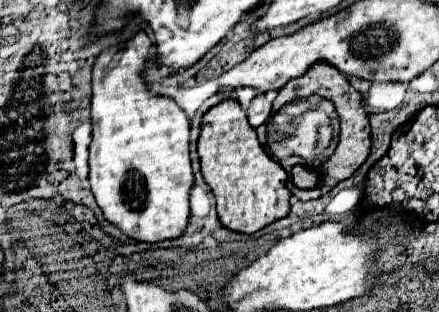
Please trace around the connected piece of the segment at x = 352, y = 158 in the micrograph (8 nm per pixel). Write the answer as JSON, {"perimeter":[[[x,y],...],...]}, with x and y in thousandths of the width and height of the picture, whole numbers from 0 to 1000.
{"perimeter":[[[720,199],[711,205],[711,218],[702,218],[702,231],[683,250],[661,256],[647,282],[633,288],[633,308],[624,321],[624,353],[638,353],[647,333],[674,321],[674,314],[702,314],[711,301],[724,301],[733,314],[747,314],[761,327],[770,372],[779,372],[779,449],[770,462],[770,487],[761,487],[761,500],[752,500],[752,513],[733,532],[733,564],[729,564],[729,590],[720,603],[706,609],[683,609],[670,596],[663,564],[654,571],[651,596],[661,603],[661,615],[679,635],[679,641],[711,641],[711,635],[729,635],[738,628],[752,603],[761,603],[774,577],[797,571],[806,558],[811,538],[820,538],[820,526],[838,506],[843,494],[843,397],[838,397],[838,365],[825,340],[825,314],[820,295],[806,288],[793,263],[788,244],[779,244],[779,231],[770,218],[761,218],[756,205],[743,199]]]}

